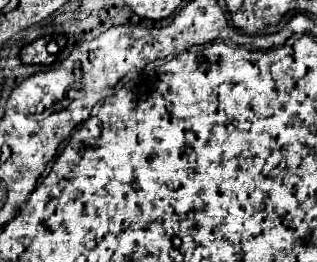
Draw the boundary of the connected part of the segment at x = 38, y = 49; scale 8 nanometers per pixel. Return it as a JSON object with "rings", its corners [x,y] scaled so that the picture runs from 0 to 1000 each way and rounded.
{"rings":[[[126,145],[126,153],[114,153],[114,168],[107,168],[95,191],[88,191],[88,176],[82,176],[82,206],[101,206],[101,221],[88,221],[88,229],[69,229],[63,206],[66,233],[82,244],[98,244],[85,237],[107,237],[107,244],[164,244],[164,237],[177,229],[177,214],[151,206],[139,168],[151,168],[151,153],[145,153],[145,145]]]}

